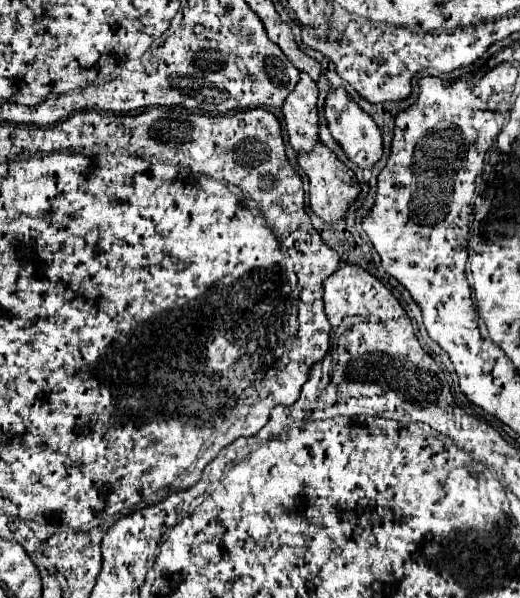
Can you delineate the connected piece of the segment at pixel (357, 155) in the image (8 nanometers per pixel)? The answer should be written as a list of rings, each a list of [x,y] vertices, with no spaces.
[[[334,88],[328,92],[324,102],[324,116],[328,122],[328,130],[338,140],[338,144],[344,148],[348,158],[352,158],[360,168],[372,168],[376,160],[382,156],[382,136],[376,126],[376,122],[366,114],[344,88]]]

